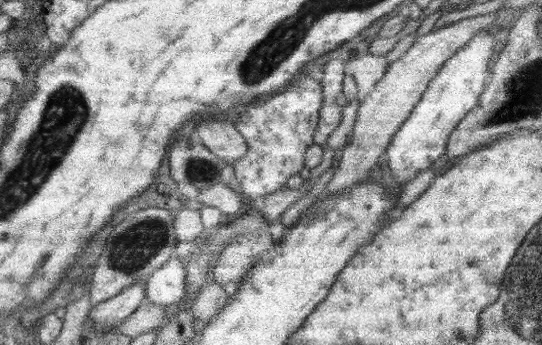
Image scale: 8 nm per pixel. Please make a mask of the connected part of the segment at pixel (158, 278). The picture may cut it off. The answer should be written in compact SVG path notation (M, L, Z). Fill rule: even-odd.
M170 256L166 264L145 279L146 298L155 305L177 303L186 295L186 269L178 256Z

